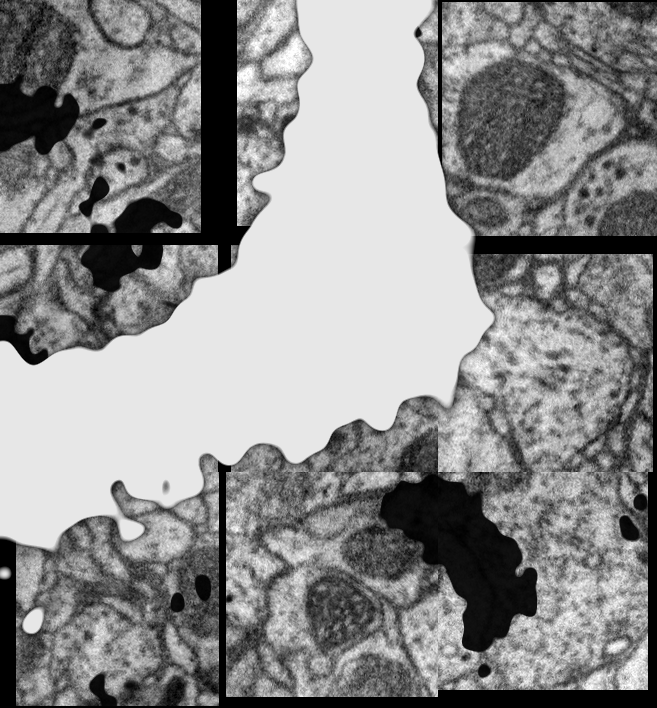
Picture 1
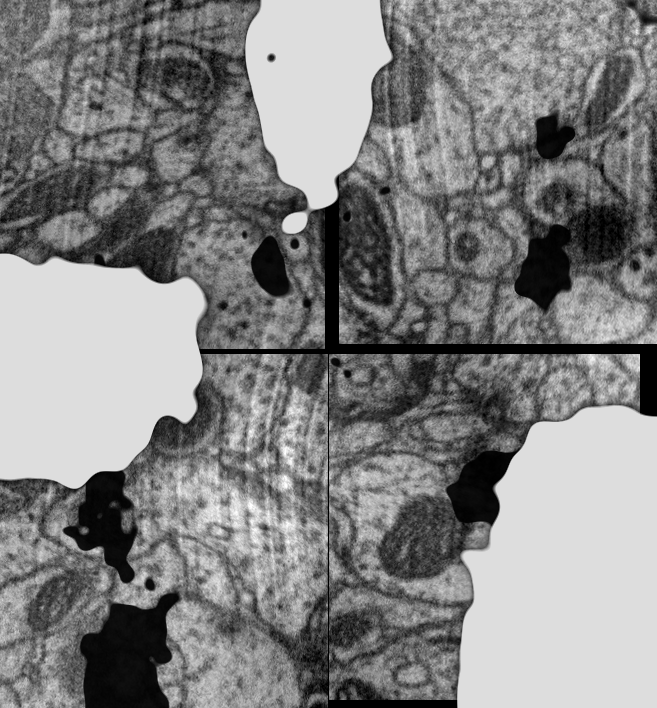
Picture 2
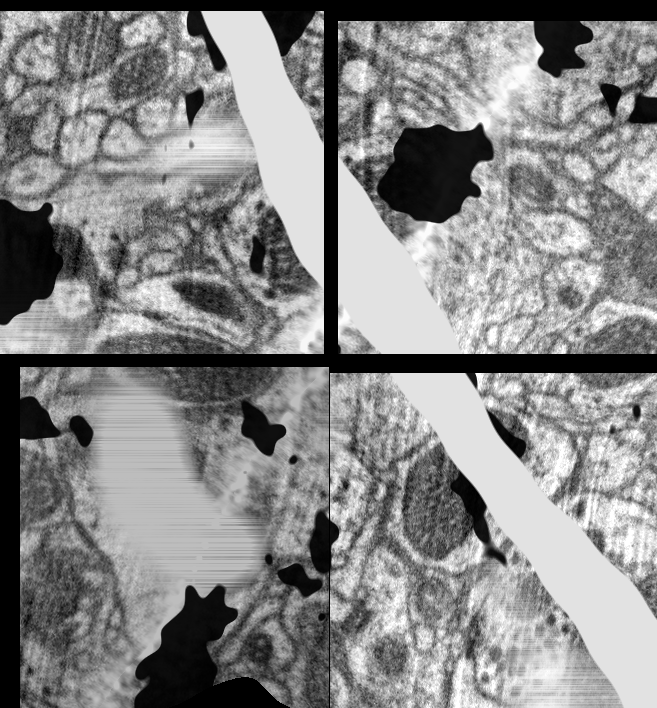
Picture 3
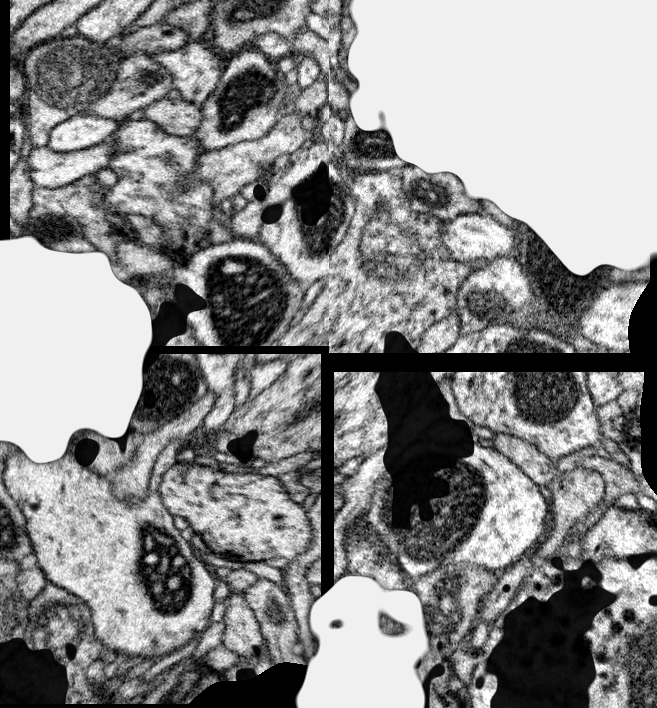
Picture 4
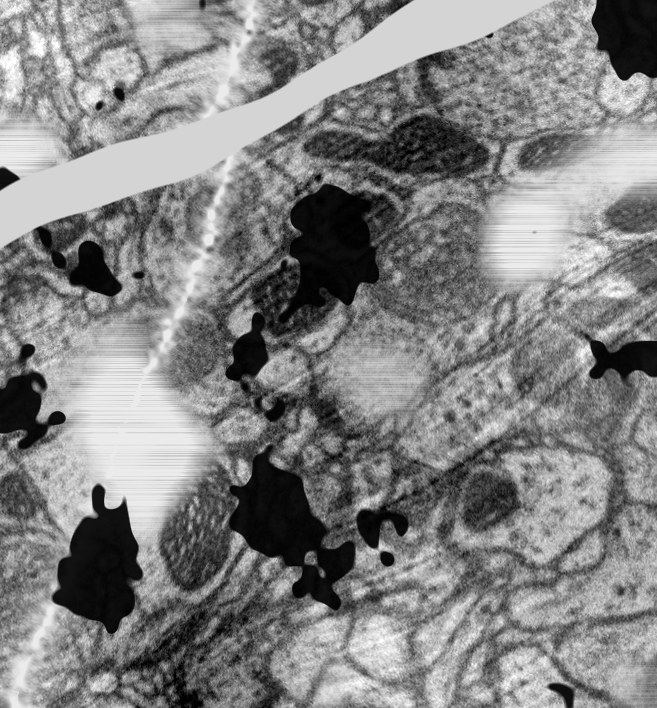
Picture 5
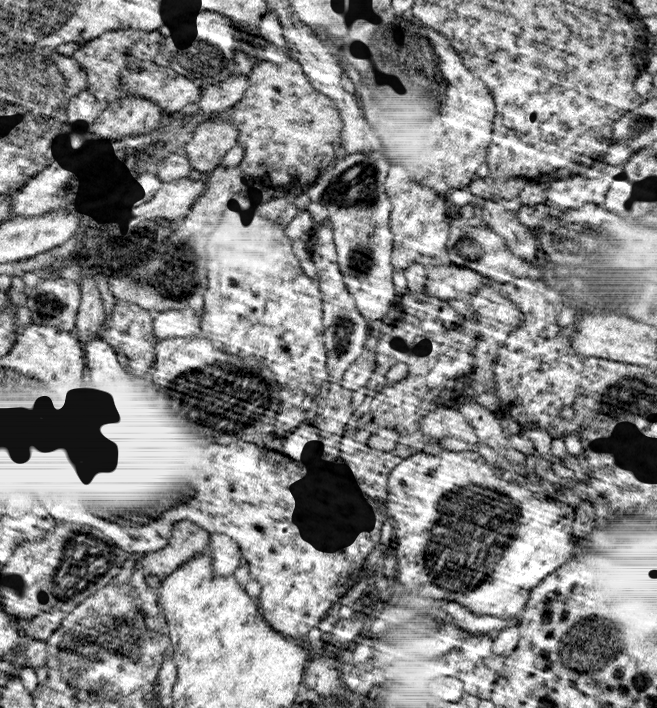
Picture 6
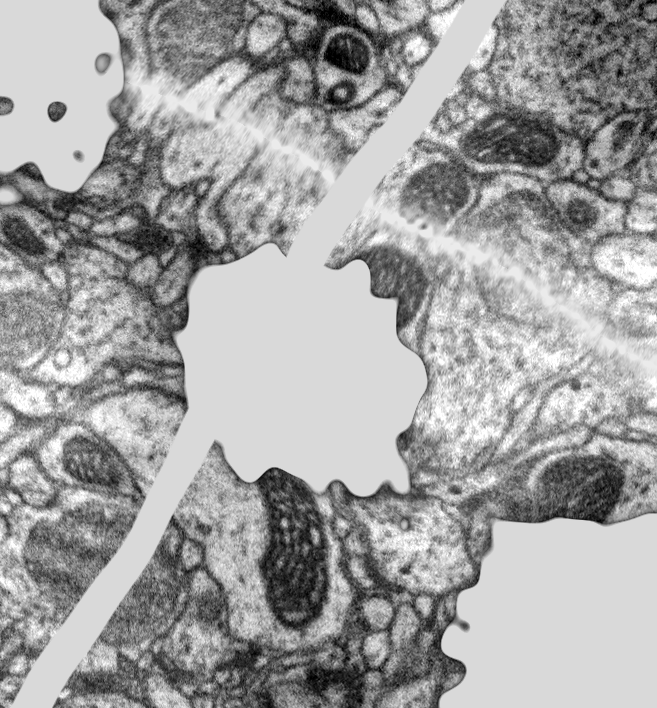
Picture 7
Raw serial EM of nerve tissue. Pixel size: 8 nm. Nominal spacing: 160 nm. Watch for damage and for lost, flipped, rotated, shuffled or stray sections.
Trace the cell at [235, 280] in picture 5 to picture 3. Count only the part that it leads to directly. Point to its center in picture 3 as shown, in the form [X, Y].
[122, 139]

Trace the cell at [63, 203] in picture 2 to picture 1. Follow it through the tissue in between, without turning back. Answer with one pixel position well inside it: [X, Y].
[176, 192]

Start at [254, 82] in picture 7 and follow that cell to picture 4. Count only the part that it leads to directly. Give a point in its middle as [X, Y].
[52, 169]

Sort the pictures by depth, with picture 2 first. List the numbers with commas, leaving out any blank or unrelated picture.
2, 6, 1, 3, 4, 7, 5

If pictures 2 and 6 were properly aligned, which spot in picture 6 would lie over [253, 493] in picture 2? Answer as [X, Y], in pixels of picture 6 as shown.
[276, 482]

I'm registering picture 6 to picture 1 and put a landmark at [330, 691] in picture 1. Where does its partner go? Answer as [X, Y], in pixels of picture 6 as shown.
[75, 631]

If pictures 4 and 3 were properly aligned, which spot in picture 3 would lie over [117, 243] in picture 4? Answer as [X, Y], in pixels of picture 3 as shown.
[106, 267]

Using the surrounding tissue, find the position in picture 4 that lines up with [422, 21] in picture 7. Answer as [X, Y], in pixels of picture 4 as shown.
[328, 30]

